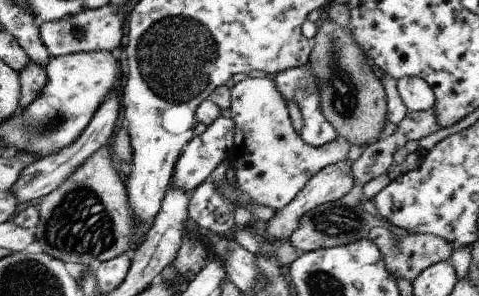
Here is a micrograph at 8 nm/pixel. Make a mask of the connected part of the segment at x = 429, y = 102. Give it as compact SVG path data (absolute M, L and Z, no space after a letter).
M405 76L397 80L396 86L409 112L425 111L436 104L433 88L423 78Z

